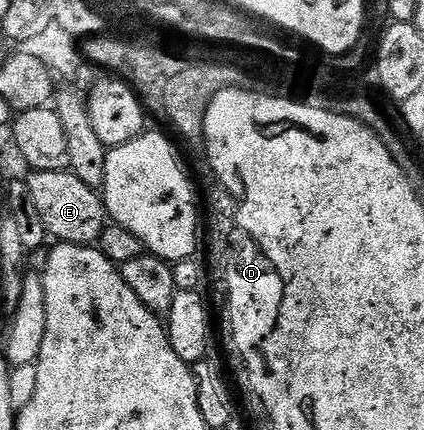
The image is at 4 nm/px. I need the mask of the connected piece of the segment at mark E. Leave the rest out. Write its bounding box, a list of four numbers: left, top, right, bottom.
[25,171,105,246]

